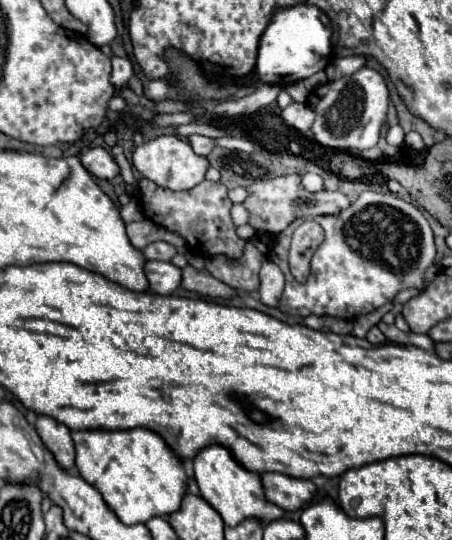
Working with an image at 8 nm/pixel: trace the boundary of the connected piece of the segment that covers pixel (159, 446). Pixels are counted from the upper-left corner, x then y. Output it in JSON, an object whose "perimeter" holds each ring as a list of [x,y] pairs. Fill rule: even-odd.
{"perimeter":[[[148,428],[114,432],[78,430],[72,432],[72,440],[76,444],[76,468],[80,476],[102,494],[124,524],[138,524],[152,516],[170,516],[180,510],[190,478],[160,434]]]}

